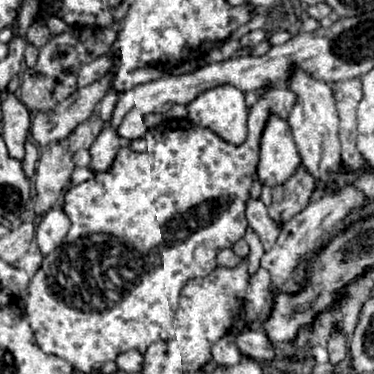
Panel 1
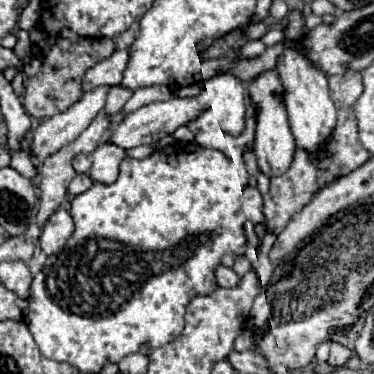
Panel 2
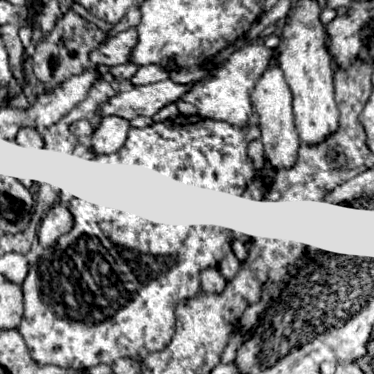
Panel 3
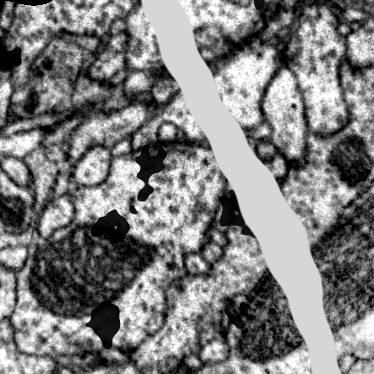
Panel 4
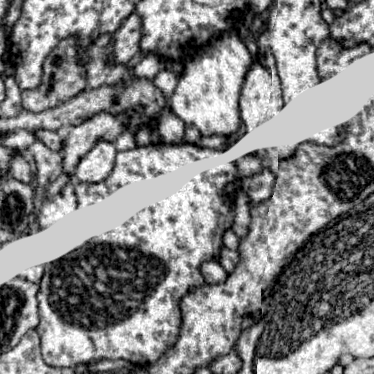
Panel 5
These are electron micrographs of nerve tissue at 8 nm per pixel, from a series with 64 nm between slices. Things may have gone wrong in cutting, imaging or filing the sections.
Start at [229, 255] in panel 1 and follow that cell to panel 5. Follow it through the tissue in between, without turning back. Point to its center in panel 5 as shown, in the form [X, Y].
[210, 270]

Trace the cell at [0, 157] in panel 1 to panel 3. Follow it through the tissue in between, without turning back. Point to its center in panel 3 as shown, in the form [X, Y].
[11, 204]

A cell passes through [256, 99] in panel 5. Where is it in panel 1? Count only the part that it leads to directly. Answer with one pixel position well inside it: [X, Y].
[279, 159]

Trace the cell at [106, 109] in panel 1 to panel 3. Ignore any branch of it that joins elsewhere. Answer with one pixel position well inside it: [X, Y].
[122, 73]

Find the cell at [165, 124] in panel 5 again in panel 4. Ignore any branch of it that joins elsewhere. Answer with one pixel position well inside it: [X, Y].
[168, 133]

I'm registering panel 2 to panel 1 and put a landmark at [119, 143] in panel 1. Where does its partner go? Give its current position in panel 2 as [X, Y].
[120, 147]

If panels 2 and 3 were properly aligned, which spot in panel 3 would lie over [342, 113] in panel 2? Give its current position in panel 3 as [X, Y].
[347, 121]

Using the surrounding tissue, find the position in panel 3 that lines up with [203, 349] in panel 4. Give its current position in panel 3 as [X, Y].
[207, 372]

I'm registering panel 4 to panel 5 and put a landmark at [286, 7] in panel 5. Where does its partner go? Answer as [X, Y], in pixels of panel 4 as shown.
[309, 24]

